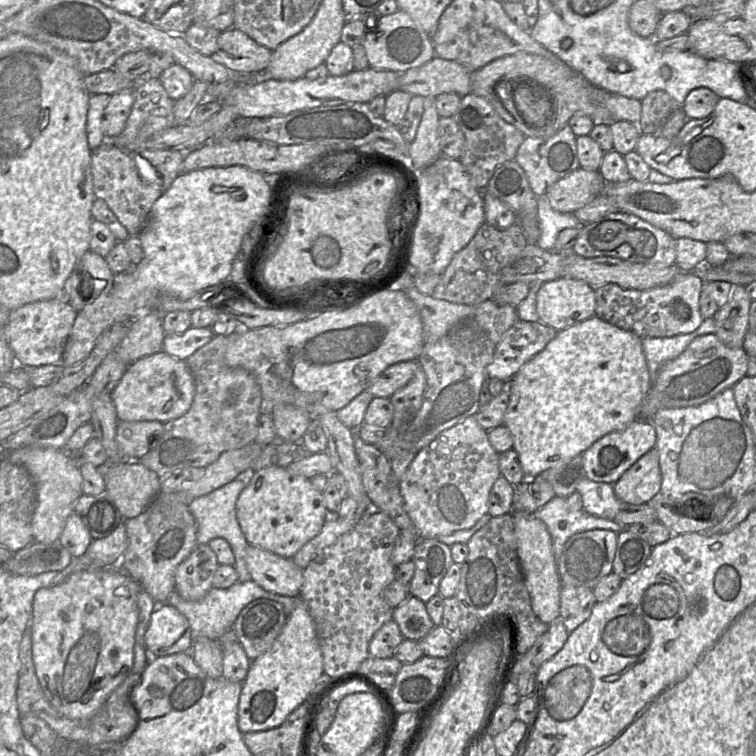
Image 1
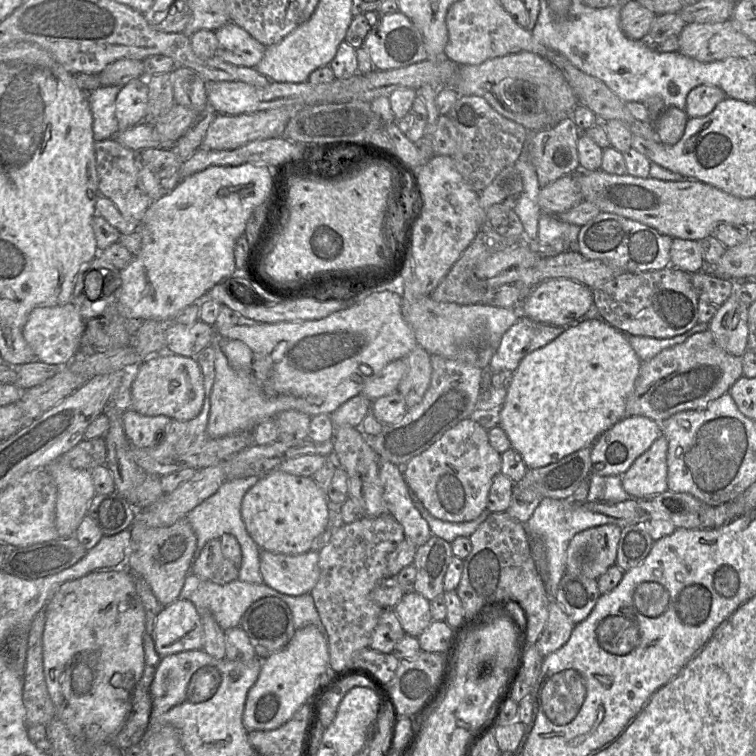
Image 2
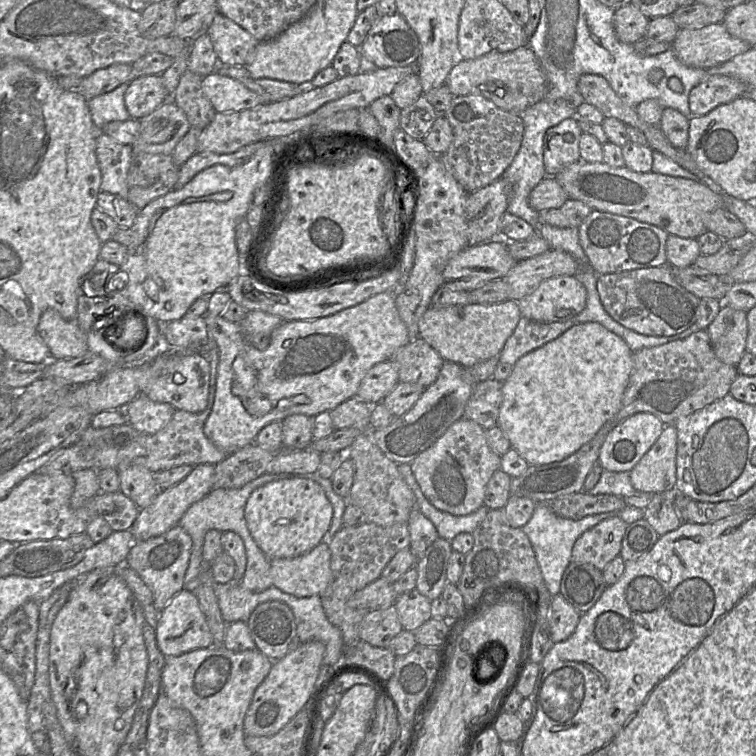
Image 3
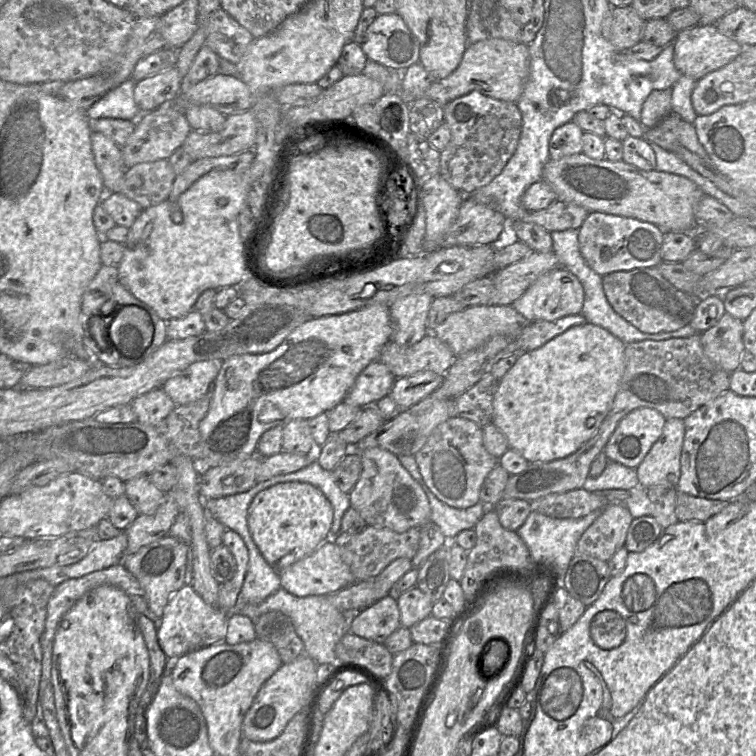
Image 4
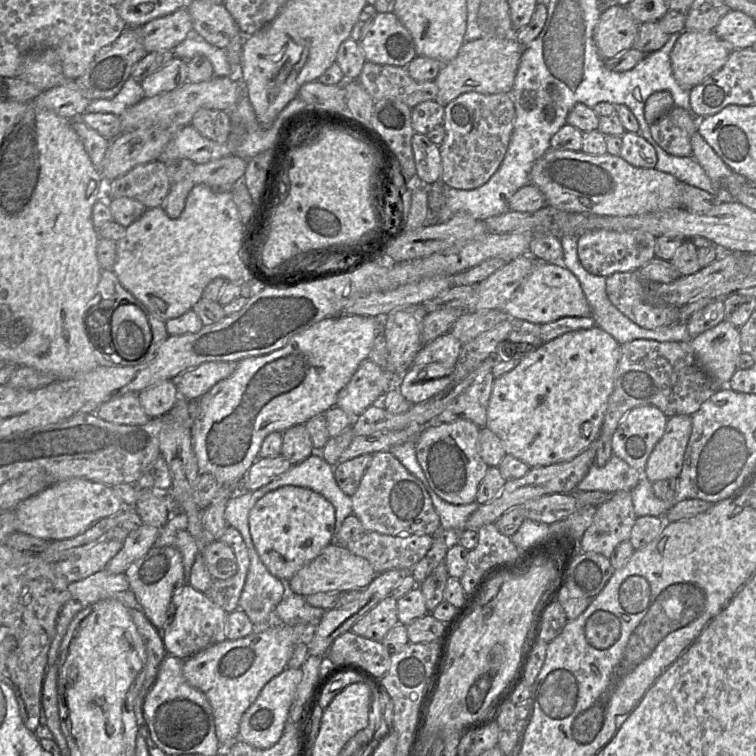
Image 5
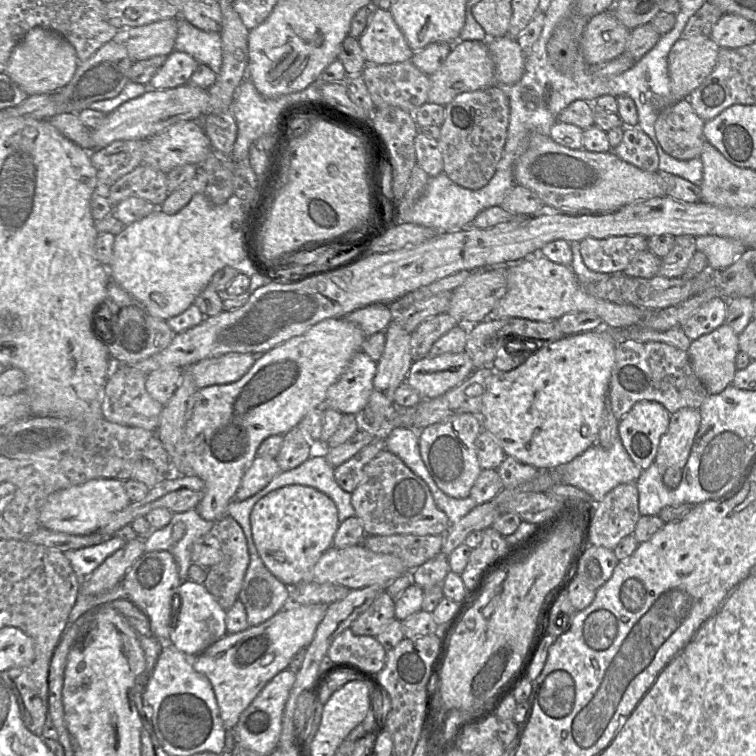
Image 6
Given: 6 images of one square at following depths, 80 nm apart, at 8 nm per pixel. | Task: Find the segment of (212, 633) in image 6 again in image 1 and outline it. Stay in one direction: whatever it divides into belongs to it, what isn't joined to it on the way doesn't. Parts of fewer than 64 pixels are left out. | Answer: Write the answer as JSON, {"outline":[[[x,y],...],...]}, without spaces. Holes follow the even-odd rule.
{"outline":[[[167,602],[158,604],[145,633],[145,645],[151,658],[190,652],[192,637],[187,618]]]}

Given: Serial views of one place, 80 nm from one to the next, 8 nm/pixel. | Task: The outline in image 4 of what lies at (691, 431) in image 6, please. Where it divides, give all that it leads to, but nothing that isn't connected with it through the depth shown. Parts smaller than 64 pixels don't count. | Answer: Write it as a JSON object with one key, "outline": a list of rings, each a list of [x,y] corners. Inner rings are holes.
{"outline":[[[680,418],[666,420],[661,436],[636,468],[639,484],[644,488],[659,484],[676,486],[680,479],[685,424]]]}

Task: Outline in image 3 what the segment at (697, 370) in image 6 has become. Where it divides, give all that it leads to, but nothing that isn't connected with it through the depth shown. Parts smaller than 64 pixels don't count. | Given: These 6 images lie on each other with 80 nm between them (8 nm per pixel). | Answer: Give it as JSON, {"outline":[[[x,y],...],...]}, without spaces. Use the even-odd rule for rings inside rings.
{"outline":[[[723,304],[705,330],[708,331],[717,358],[725,364],[737,366],[747,351],[747,312]]]}

